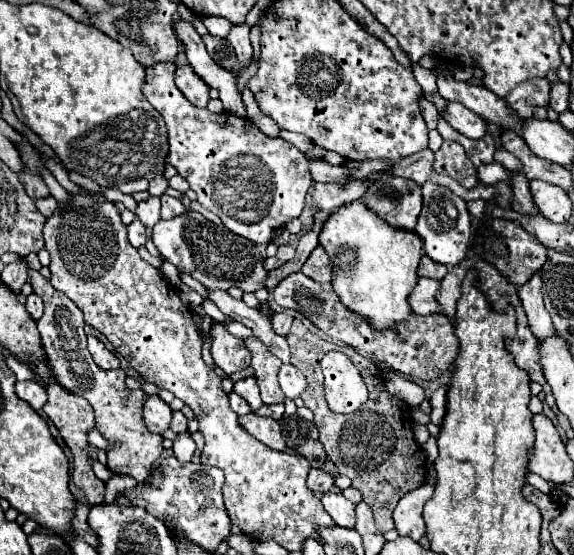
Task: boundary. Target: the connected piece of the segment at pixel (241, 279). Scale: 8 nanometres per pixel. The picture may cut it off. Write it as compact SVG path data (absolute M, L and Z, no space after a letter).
M185 211L181 217L159 221L153 227L153 243L169 263L173 263L179 271L189 273L207 289L227 291L229 287L239 287L255 293L265 287L267 271L263 269L263 257L259 255L255 243L233 235L223 225L213 225L199 213Z

